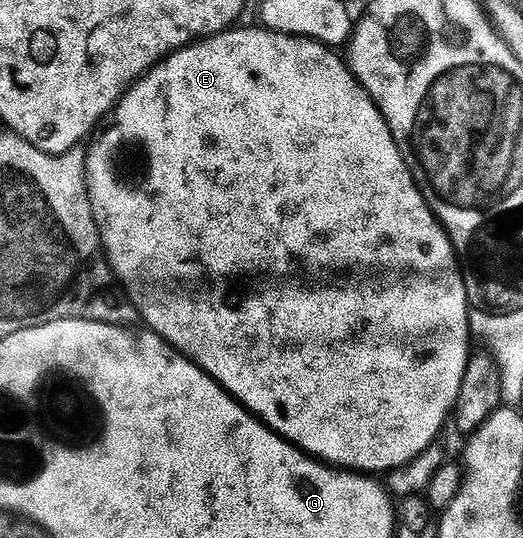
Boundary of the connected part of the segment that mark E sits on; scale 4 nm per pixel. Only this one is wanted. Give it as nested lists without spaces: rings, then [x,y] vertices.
[[[234,26],[227,32],[220,32],[214,36],[206,36],[203,40],[196,40],[186,48],[173,52],[166,60],[153,67],[146,76],[142,76],[128,92],[122,96],[117,107],[108,117],[107,123],[92,137],[91,143],[85,152],[85,185],[89,191],[89,201],[97,229],[101,235],[101,246],[105,249],[105,257],[113,268],[117,283],[121,285],[129,301],[137,308],[137,315],[143,321],[144,327],[156,336],[163,337],[169,345],[181,353],[182,356],[203,369],[224,392],[228,392],[234,400],[238,400],[252,416],[256,416],[261,423],[279,434],[289,444],[301,449],[306,456],[320,460],[322,464],[340,468],[346,472],[360,472],[362,474],[388,474],[402,468],[405,464],[419,458],[429,447],[438,443],[437,435],[445,423],[450,423],[456,400],[459,398],[460,386],[463,384],[464,372],[467,370],[471,357],[469,340],[469,314],[471,305],[465,279],[461,273],[461,266],[457,259],[449,235],[438,220],[436,214],[429,209],[429,204],[421,192],[421,187],[415,182],[411,170],[401,156],[399,146],[377,109],[377,103],[369,97],[369,91],[358,82],[357,77],[349,69],[348,63],[336,56],[334,49],[327,44],[320,44],[317,40],[308,40],[306,36],[292,36],[282,32],[273,32],[269,28],[254,26],[241,28]]]

